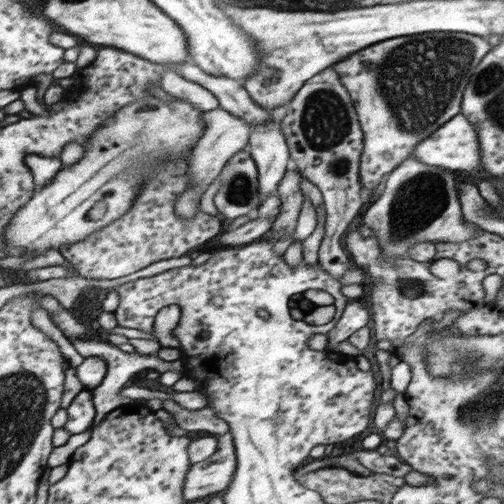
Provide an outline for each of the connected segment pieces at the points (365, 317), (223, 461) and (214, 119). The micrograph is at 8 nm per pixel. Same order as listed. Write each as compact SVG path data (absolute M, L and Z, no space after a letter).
M351 300L342 313L340 321L327 334L328 346L326 350L334 351L334 348L344 342L360 328L370 326L371 312L359 300Z
M230 430L217 439L216 452L206 460L190 465L185 478L185 501L207 499L228 488L236 473L237 458Z
M216 108L212 111L206 111L203 114L202 123L204 123L204 134L196 147L192 150L190 157L190 182L188 190L184 194L180 194L177 200L177 214L182 220L192 220L196 216L196 212L201 210L200 200L204 191L214 182L221 174L222 167L234 154L243 150L246 142L249 140L251 126L248 122L240 120L229 114L226 110Z

